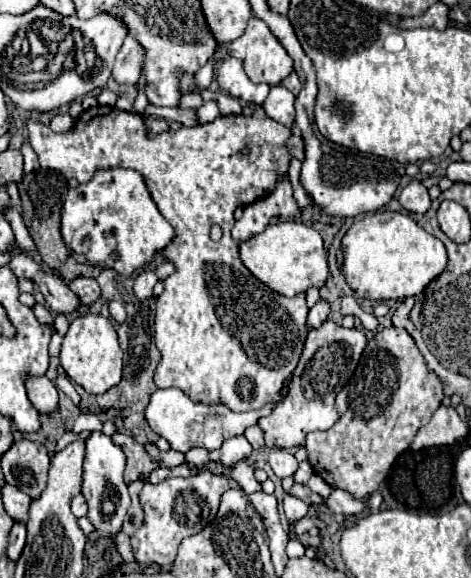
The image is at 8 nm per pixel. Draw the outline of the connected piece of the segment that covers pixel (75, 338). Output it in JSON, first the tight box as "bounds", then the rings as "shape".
{"bounds":[60,315,122,393],"shape":[[[78,315],[72,319],[68,333],[62,341],[60,365],[64,367],[70,381],[84,387],[88,393],[106,393],[110,387],[120,383],[122,377],[122,351],[118,345],[118,335],[112,323],[102,315]]]}

